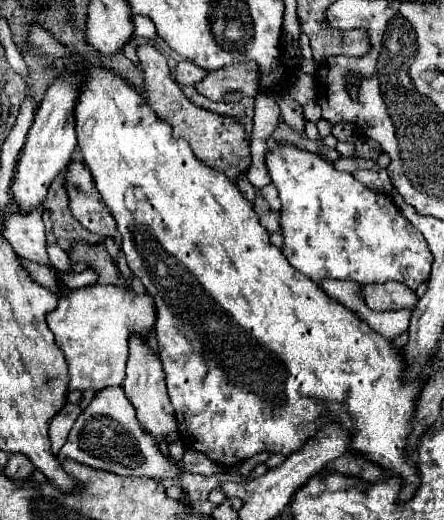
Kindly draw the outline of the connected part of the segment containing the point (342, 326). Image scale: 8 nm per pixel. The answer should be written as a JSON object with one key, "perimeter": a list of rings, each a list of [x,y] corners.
{"perimeter":[[[32,22],[28,26],[26,46],[34,54],[42,54],[42,56],[46,56],[46,58],[50,58],[54,62],[60,60],[62,68],[56,74],[72,74],[72,72],[78,74],[80,72],[84,76],[84,80],[82,80],[82,84],[78,88],[78,98],[76,98],[76,106],[74,106],[78,148],[82,152],[84,164],[88,166],[88,170],[94,176],[98,192],[102,194],[106,206],[110,208],[110,212],[112,212],[112,216],[116,220],[118,232],[122,236],[122,250],[126,254],[128,266],[134,272],[134,276],[142,280],[146,292],[154,300],[154,306],[156,306],[155,331],[160,358],[162,358],[164,372],[166,372],[168,396],[172,400],[174,414],[176,414],[178,428],[180,428],[184,444],[188,448],[192,448],[192,450],[198,450],[198,452],[206,454],[216,464],[236,466],[240,460],[246,460],[246,458],[250,458],[250,456],[254,456],[254,454],[258,454],[262,450],[282,452],[284,456],[288,456],[290,452],[300,450],[304,446],[304,442],[310,436],[314,436],[314,432],[322,424],[326,424],[330,420],[338,420],[338,422],[344,424],[344,428],[352,430],[352,434],[354,434],[352,446],[350,446],[352,450],[364,454],[368,460],[378,462],[380,466],[384,466],[392,474],[398,474],[398,476],[404,478],[404,488],[400,492],[400,500],[410,500],[410,496],[416,492],[416,488],[420,484],[420,478],[418,478],[418,472],[410,464],[406,464],[404,448],[406,448],[406,436],[412,430],[410,428],[410,420],[412,420],[414,402],[416,402],[416,396],[418,396],[420,388],[416,384],[400,384],[398,376],[400,376],[400,372],[404,368],[404,360],[402,360],[400,352],[394,350],[392,344],[386,338],[382,338],[380,334],[376,334],[368,324],[358,320],[350,310],[346,310],[336,300],[326,296],[324,290],[316,282],[312,282],[312,280],[308,280],[308,276],[296,272],[288,264],[288,260],[284,260],[282,250],[270,244],[270,236],[268,236],[266,228],[260,224],[260,218],[254,212],[252,202],[248,202],[244,198],[240,188],[236,184],[232,184],[232,180],[228,180],[228,176],[224,176],[222,172],[216,172],[216,168],[208,168],[208,164],[202,164],[202,160],[196,160],[196,154],[192,152],[192,146],[186,140],[174,140],[172,128],[168,128],[168,124],[164,124],[164,120],[156,120],[156,112],[152,112],[152,108],[148,108],[148,104],[144,104],[144,94],[138,92],[130,84],[130,80],[122,78],[122,74],[116,72],[116,70],[110,70],[106,66],[96,66],[88,58],[80,56],[78,52],[74,52],[74,48],[70,48],[70,46],[62,44],[60,40],[56,40],[38,22]]]}

